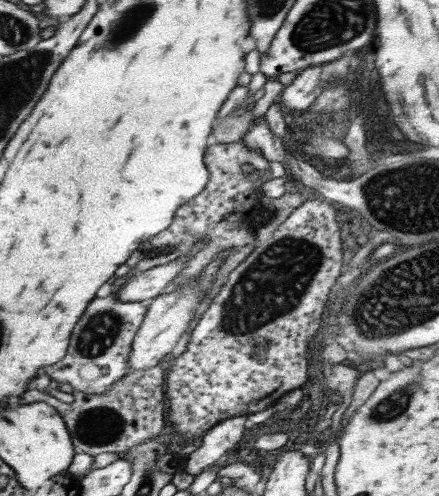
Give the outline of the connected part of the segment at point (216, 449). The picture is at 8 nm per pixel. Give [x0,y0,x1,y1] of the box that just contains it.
[184,414,248,475]

